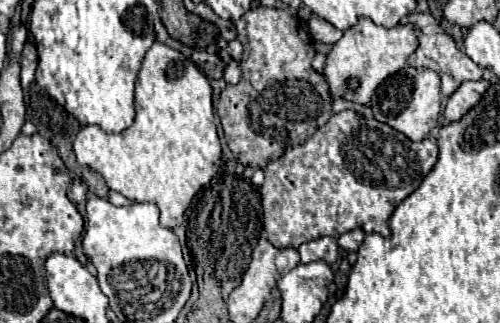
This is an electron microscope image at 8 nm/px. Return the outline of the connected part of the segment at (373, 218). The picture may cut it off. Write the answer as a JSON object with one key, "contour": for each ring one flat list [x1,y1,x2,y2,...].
{"contour":[[344,110,332,114,330,120,316,130,304,144,286,150,280,158,264,168,266,180,262,184,262,208,264,208,264,232,272,246,276,248,298,248,302,242,314,240,318,236,334,236,362,228,364,232,378,232,382,236,390,234,388,220,396,206,410,196,434,168,438,160,436,138,428,136,422,142,412,142,398,130,382,124,378,120,368,120,354,110]]}

